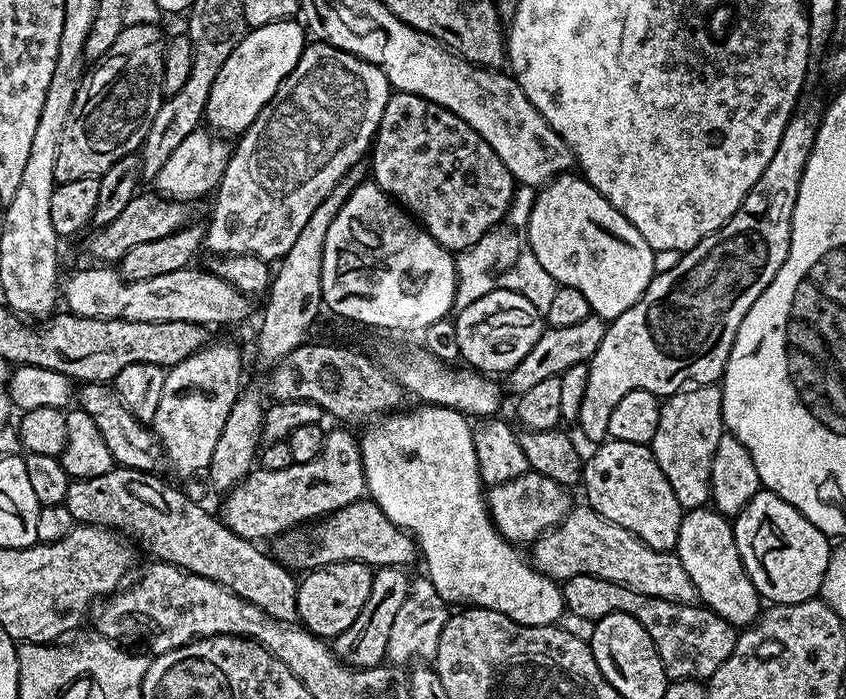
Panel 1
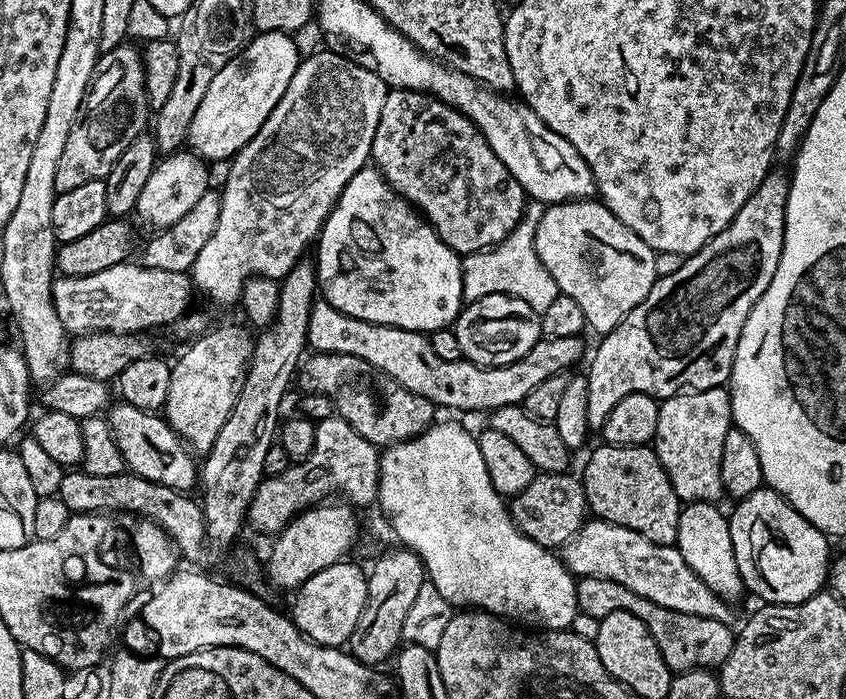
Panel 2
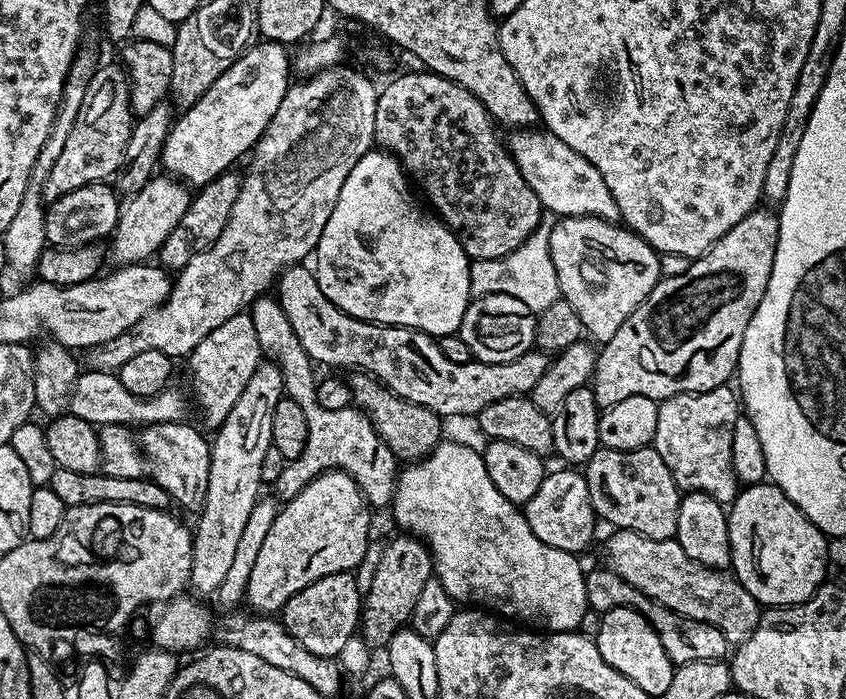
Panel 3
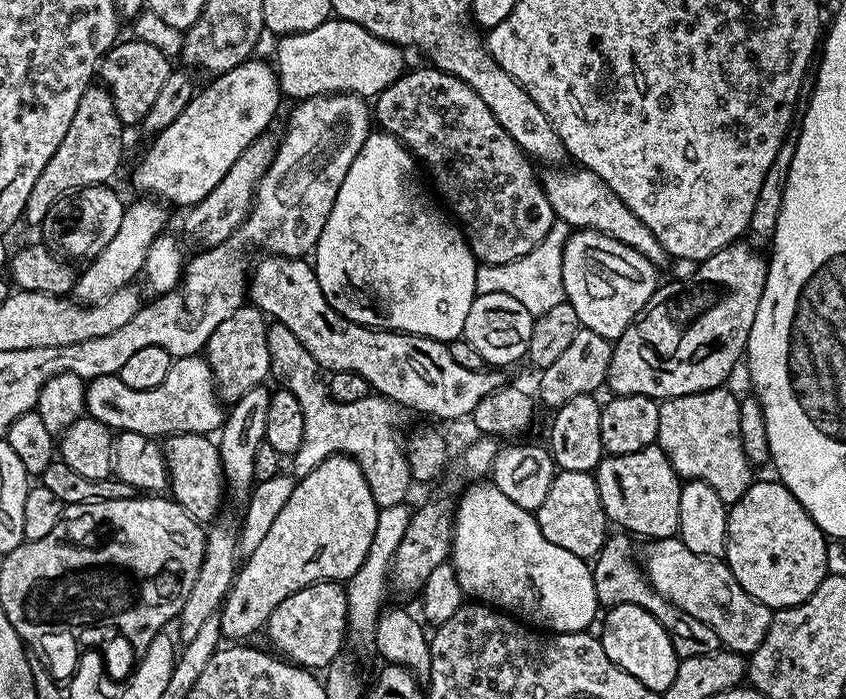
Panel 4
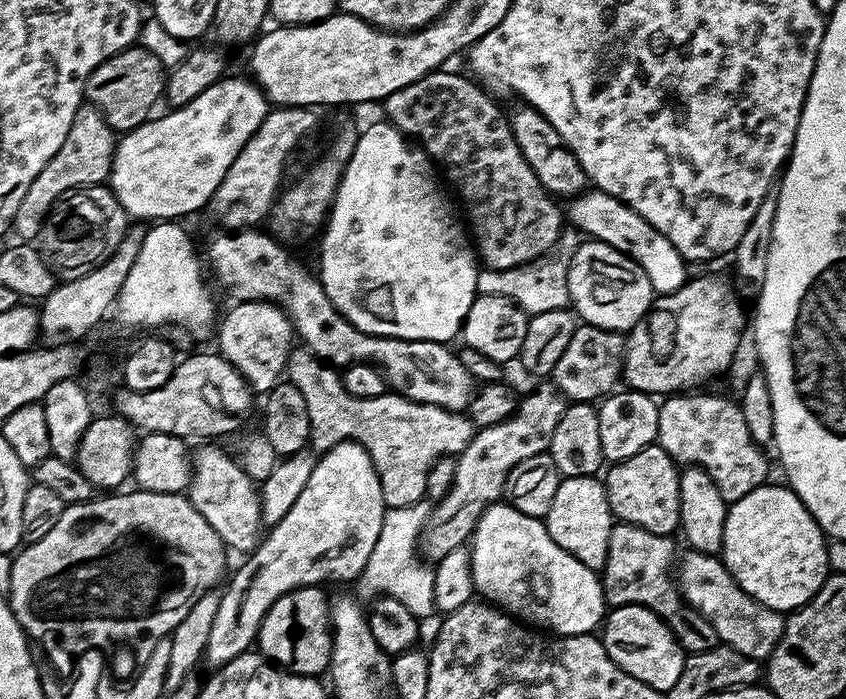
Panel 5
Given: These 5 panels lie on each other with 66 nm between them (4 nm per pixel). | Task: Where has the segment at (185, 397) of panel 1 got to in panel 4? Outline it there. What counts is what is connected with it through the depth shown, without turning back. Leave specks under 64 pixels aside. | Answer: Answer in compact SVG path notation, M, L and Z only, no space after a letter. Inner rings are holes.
M255 306L234 310L234 314L230 314L230 318L226 318L226 322L222 322L222 326L210 334L206 359L216 379L216 391L220 393L221 401L235 402L251 388L261 387L264 379L269 379L272 371L271 349L269 317Z

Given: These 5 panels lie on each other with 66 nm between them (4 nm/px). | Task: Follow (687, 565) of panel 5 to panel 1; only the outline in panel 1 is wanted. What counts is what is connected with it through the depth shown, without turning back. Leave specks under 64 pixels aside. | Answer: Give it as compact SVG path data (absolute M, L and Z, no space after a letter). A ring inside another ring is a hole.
M587 506L573 507L567 518L550 532L544 533L539 540L531 545L530 560L539 572L550 579L563 582L575 576L593 576L602 578L606 582L614 582L618 586L626 586L638 594L646 594L663 600L673 600L675 604L695 604L698 597L694 582L690 582L690 574L686 574L686 566L682 566L680 557L675 551L663 552L646 546L637 536L630 534L630 530L622 530L614 522L602 518L602 514Z

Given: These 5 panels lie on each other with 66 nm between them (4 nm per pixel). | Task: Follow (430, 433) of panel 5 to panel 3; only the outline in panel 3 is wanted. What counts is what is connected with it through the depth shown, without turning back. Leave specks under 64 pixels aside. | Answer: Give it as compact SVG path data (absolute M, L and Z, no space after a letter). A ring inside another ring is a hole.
M265 294L257 297L250 306L250 315L254 322L254 330L258 330L258 346L261 353L268 357L271 363L276 364L278 370L282 370L282 382L287 399L298 402L298 406L302 406L306 414L306 450L302 450L298 458L287 461L285 469L274 484L274 490L277 492L275 495L281 501L287 502L294 499L323 472L339 470L354 478L354 482L362 490L364 499L373 509L387 509L396 493L398 475L398 461L390 446L386 446L386 442L374 430L370 418L361 409L349 406L342 410L325 410L318 406L318 376L312 373L314 361L306 354L306 350L302 350L302 342L298 342L298 334L294 334L294 326L290 326L290 318L286 318L286 310L282 310L275 295Z

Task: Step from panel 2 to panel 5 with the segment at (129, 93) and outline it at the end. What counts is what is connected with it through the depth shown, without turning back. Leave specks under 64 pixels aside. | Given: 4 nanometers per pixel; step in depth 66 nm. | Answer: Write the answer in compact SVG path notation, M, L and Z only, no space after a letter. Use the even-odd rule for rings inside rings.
M81 106L78 114L74 114L74 122L70 126L70 134L66 134L66 142L58 149L58 154L46 162L42 174L30 182L30 190L22 197L18 205L18 214L14 214L12 228L17 232L19 239L32 242L40 235L40 228L44 218L61 196L68 195L70 190L77 188L91 188L100 186L111 177L112 159L116 153L118 143L117 133L102 118L97 108Z

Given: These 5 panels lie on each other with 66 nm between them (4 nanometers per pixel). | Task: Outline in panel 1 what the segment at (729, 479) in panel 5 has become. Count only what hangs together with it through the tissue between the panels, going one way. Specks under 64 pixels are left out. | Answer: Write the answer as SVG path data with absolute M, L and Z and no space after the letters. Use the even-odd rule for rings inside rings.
M719 383L688 386L667 397L660 406L658 431L650 447L674 490L674 498L685 510L705 507L710 500L710 462L714 450L718 450L718 438L726 435L720 390Z

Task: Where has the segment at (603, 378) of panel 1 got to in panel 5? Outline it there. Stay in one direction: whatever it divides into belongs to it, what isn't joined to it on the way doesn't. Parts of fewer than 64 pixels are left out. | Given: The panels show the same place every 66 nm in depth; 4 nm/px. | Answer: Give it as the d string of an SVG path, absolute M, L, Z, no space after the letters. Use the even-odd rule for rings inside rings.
M717 274L697 280L687 279L680 289L655 297L648 315L638 321L627 333L624 342L624 371L622 380L631 391L657 394L680 394L692 390L695 384L704 384L720 376L732 364L740 348L740 335L745 335L744 316L736 301L736 292Z

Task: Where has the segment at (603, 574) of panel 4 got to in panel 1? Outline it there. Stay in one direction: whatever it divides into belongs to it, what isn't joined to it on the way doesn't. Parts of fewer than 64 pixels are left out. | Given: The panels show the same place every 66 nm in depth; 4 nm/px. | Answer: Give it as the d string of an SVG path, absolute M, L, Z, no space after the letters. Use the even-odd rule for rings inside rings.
M575 576L565 580L562 591L565 609L579 614L581 618L598 621L606 618L606 614L615 612L630 614L630 618L638 618L638 622L642 622L646 634L650 634L662 658L662 666L669 681L707 682L714 674L714 670L718 670L718 666L722 666L722 662L726 662L726 658L734 654L738 635L736 625L726 622L726 618L714 614L699 603L675 604L673 600L638 594L626 586L618 586L614 582L606 582L593 576Z

